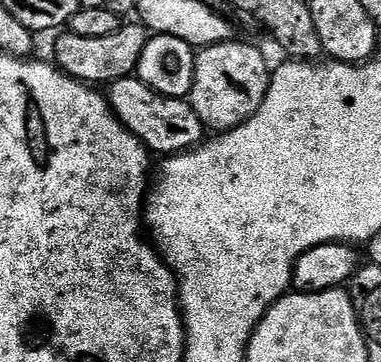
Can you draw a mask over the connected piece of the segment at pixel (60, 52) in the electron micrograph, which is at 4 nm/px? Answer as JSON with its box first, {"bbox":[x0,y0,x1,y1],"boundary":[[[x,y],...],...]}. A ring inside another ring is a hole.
{"bbox":[53,22,148,85],"boundary":[[[130,22],[116,33],[108,33],[108,37],[76,37],[69,33],[59,34],[57,36],[59,39],[54,43],[55,57],[53,56],[57,66],[73,79],[80,79],[87,85],[99,85],[98,83],[109,85],[118,79],[131,78],[138,70],[140,53],[144,53],[148,32],[141,22]]]}

